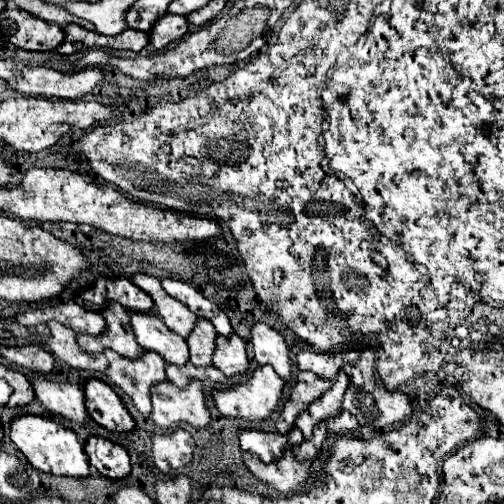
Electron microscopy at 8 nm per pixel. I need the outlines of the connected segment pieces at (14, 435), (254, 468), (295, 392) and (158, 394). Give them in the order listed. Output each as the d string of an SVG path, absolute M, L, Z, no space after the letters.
M18 416L12 418L10 422L10 440L18 446L18 450L26 456L26 460L42 472L50 472L56 476L74 476L74 478L84 478L90 474L90 464L84 454L82 444L78 442L76 434L62 424L44 418L44 416Z
M286 450L284 456L280 460L274 460L272 464L264 464L258 456L252 456L250 452L242 452L242 460L258 480L268 482L274 490L282 494L292 494L306 488L310 462L298 462L292 450Z
M298 370L296 374L296 384L290 390L288 402L284 404L278 420L276 420L276 430L280 434L288 432L294 426L296 416L310 404L314 402L320 394L324 394L328 388L332 386L330 380L324 380L320 376L316 376L314 372L302 372Z
M190 380L188 388L176 388L172 382L152 386L152 420L160 428L188 422L194 428L210 424L210 412L202 396L200 380Z

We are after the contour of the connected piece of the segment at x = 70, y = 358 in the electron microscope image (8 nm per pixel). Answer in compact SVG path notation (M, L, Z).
M54 320L48 322L48 328L50 328L50 336L46 336L44 342L56 358L64 360L72 368L86 368L86 370L100 370L100 372L106 370L108 366L106 356L102 352L100 354L84 352L76 344L76 334L70 328Z

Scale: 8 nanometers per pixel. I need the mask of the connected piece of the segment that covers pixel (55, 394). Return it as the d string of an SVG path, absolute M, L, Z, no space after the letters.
M34 378L30 380L34 386L34 398L52 414L62 414L64 418L86 424L90 422L86 406L84 406L84 392L78 384L66 380L48 380L48 378Z

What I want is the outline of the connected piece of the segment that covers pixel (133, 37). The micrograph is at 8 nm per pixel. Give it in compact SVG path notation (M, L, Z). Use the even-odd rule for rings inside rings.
M124 30L124 32L116 34L114 38L102 36L98 40L98 46L106 46L106 48L112 48L112 50L132 50L132 52L140 52L146 44L148 44L148 34L136 32L136 30Z

